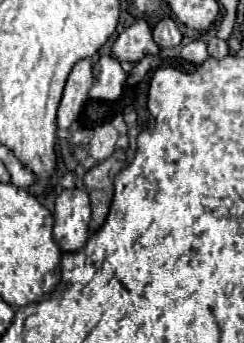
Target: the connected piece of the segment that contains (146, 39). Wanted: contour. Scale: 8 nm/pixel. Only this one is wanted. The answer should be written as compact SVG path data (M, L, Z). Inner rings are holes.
M137 19L131 27L127 27L113 45L113 55L119 61L141 61L147 55L157 55L159 47L153 41L151 27L145 19Z

